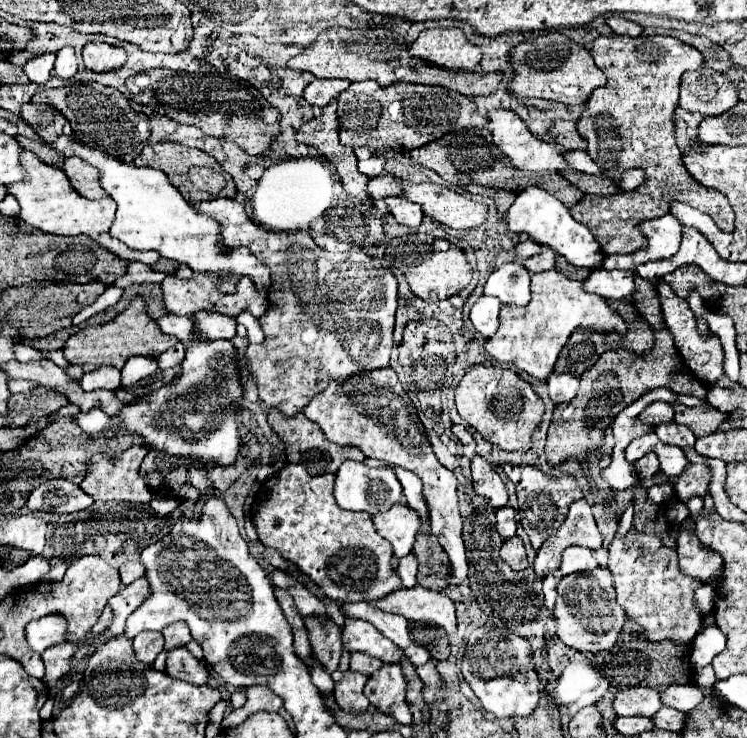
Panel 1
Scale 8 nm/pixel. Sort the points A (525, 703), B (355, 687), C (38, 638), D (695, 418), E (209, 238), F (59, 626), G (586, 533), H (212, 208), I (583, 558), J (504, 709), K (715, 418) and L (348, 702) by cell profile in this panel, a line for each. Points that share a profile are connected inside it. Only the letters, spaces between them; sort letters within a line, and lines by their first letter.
A J
B L
C F
D K
E
G
H
I

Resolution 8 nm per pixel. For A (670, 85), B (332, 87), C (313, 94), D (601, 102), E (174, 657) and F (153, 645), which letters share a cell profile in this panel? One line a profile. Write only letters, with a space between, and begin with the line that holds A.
A D
B C
E
F

